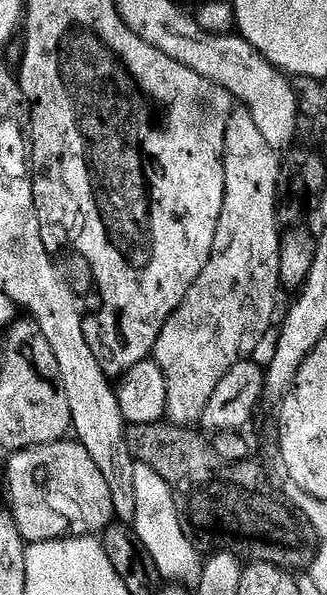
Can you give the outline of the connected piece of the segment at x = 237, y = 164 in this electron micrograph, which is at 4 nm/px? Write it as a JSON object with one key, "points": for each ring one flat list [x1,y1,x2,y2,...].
{"points":[[243,109,233,110,230,117,230,125,226,127,226,137,224,138,224,168,226,169,226,197,222,205,222,217,218,217,218,233,214,237,214,249,210,253,210,261,206,261,206,269,194,281,190,293,182,301,182,305,177,311,169,317,162,333,156,342,154,352,154,361,162,369,162,377,166,377,166,401,168,402,167,418,175,423,177,427,192,427,199,424,202,413,206,409,206,404,218,389,218,381,234,369,244,359,252,359,255,351,259,349,260,342,268,335,268,330,272,327,272,318,276,315,276,294,281,294,280,286,280,241,282,238,282,228,280,220,276,218,276,194,278,193,278,177,280,176,281,156,270,145,266,145,266,140,262,137,261,131,258,130,258,124,250,113]]}

